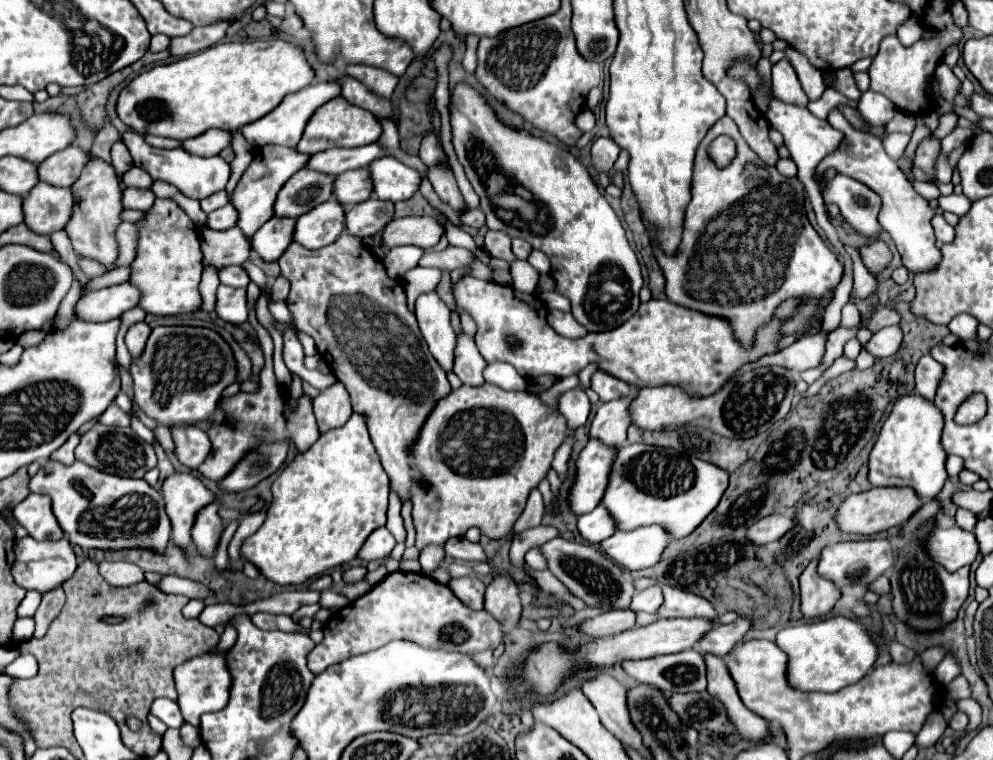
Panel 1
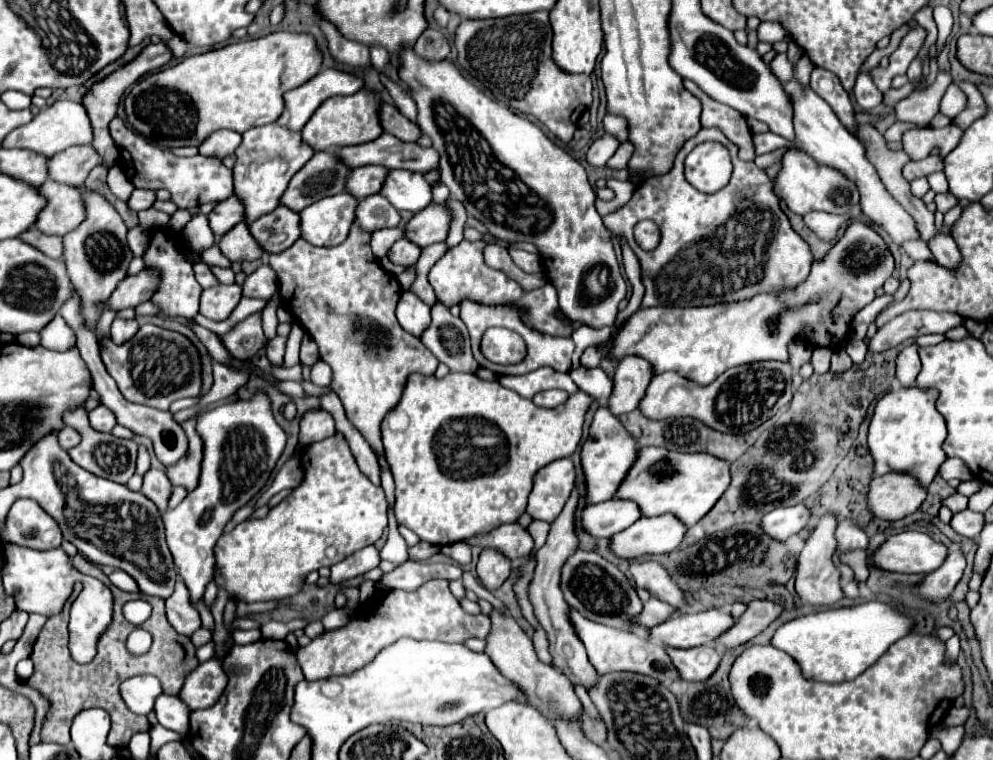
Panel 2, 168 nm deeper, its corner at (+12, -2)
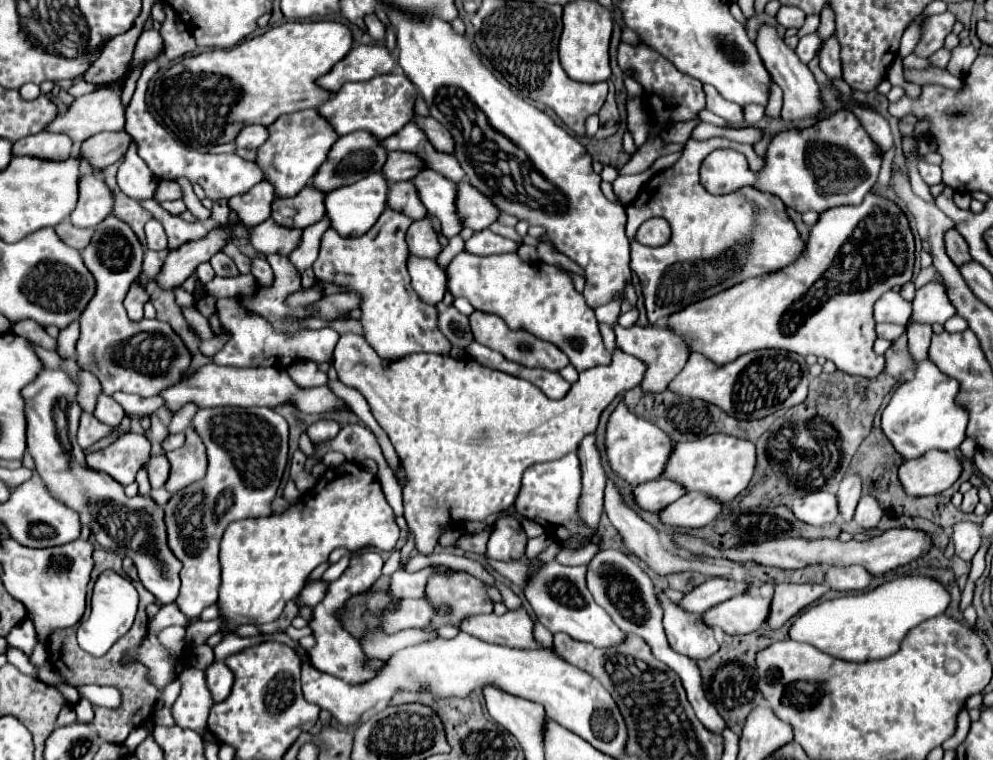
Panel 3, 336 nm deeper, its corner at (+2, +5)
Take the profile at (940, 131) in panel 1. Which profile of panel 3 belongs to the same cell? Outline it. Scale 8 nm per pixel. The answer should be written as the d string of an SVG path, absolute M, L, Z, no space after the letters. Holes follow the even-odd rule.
M945 231L945 249L947 249L947 255L949 259L953 259L955 265L961 265L961 263L967 263L971 259L969 255L969 247L965 243L965 239L955 231Z

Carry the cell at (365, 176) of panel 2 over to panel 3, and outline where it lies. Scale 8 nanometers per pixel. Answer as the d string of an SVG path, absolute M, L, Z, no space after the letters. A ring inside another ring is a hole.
M393 151L387 155L387 161L381 173L387 177L389 183L397 183L397 181L413 179L421 169L423 169L423 161L417 155Z

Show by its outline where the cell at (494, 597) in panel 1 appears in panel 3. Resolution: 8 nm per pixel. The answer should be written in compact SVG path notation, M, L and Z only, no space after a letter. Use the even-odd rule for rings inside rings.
M503 517L495 525L497 527L487 541L487 557L497 561L519 561L525 555L527 545L521 523L513 517Z

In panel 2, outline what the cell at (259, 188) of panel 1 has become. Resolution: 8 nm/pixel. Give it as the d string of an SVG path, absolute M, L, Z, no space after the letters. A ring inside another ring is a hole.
M277 122L247 130L243 134L239 150L235 152L237 162L233 168L235 194L245 202L245 220L253 222L263 214L273 212L279 206L279 200L287 190L293 174L301 170L313 154L315 150L303 142L301 132L291 132L289 128L279 126Z

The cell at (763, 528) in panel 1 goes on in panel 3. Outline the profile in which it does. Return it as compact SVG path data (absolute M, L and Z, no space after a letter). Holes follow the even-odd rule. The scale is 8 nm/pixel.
M815 491L795 499L791 511L799 521L813 527L823 527L837 519L837 497L825 491Z

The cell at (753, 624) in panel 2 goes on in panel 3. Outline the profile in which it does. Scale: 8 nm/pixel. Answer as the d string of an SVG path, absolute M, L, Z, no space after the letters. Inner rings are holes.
M785 583L775 585L771 611L765 625L771 629L779 629L803 607L817 601L827 589L829 589L827 585L807 585L807 583L805 585L785 585Z

